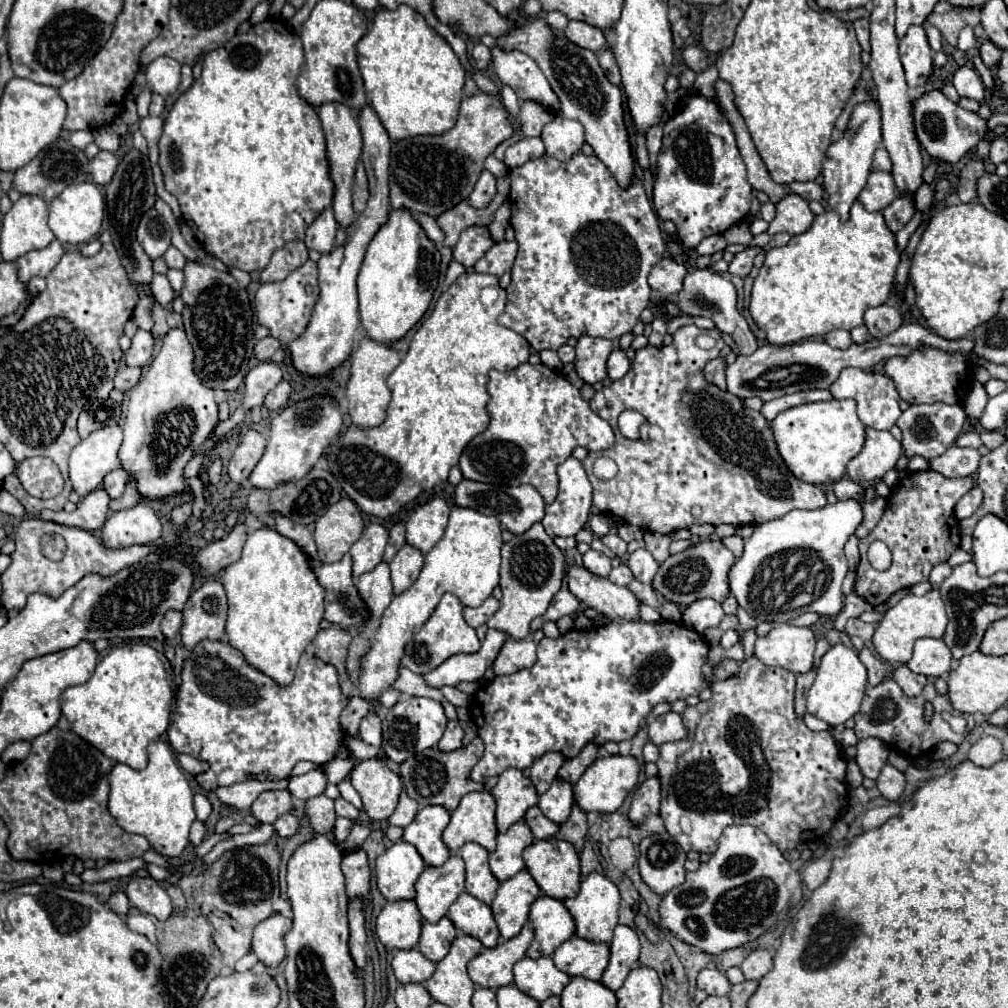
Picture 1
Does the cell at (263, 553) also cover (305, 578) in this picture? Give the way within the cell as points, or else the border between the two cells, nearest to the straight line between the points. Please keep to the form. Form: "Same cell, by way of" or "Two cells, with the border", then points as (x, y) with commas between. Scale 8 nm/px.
Same cell, by way of (277, 577)

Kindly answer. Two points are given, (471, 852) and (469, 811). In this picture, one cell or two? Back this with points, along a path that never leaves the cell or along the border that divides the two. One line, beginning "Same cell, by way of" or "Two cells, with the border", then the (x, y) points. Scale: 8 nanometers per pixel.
Two cells, with the border (458, 852), (458, 850), (465, 843), (468, 842), (479, 843), (479, 845), (482, 845), (483, 847), (485, 847), (487, 851), (490, 852)

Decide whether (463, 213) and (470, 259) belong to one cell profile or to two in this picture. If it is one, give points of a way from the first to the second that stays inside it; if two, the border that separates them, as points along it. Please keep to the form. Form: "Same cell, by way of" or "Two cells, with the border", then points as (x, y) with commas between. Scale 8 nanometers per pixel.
Two cells, with the border (453, 248), (457, 244), (457, 241), (459, 240), (459, 235), (464, 230), (477, 228), (480, 225), (485, 225)

